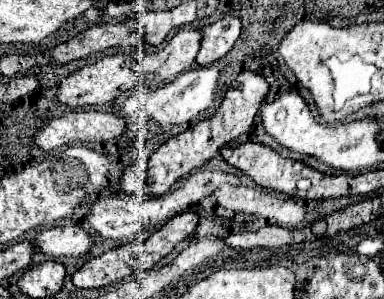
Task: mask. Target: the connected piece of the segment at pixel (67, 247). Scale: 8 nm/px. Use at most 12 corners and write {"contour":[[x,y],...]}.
{"contour":[[78,225],[44,229],[42,253],[82,257],[94,245]]}

